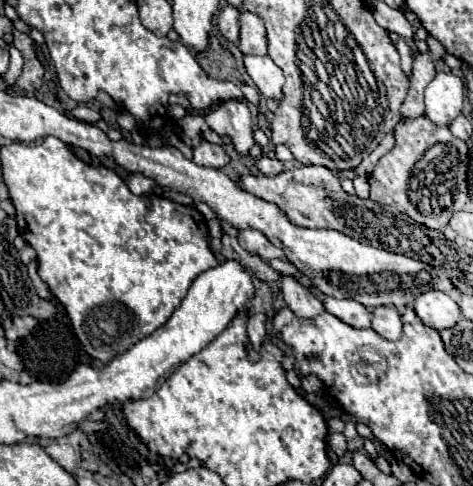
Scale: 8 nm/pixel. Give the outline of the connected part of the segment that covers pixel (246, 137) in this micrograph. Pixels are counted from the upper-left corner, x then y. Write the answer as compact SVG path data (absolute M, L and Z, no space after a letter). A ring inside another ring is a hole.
M224 100L212 106L204 114L206 124L220 136L230 136L236 152L248 156L250 148L254 146L252 138L252 116L244 100Z

